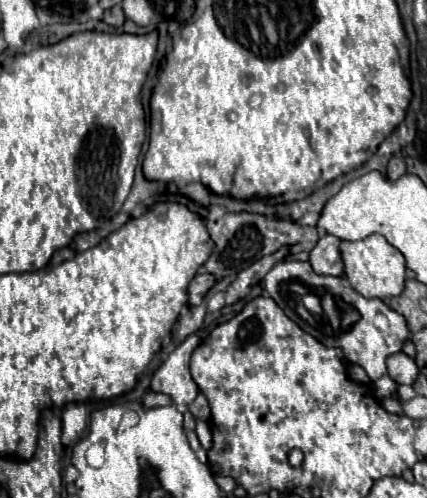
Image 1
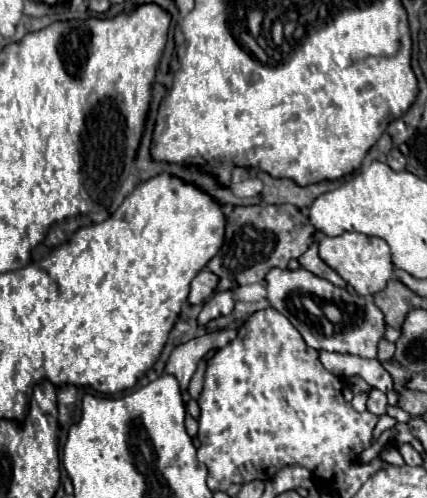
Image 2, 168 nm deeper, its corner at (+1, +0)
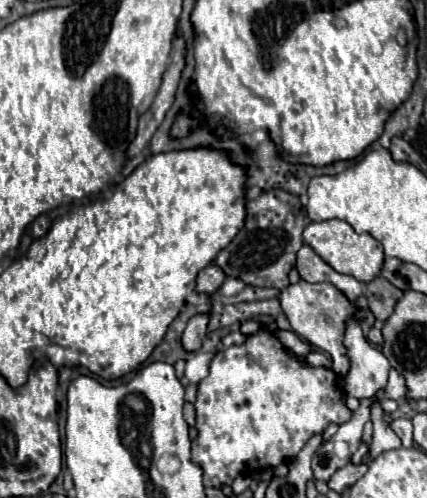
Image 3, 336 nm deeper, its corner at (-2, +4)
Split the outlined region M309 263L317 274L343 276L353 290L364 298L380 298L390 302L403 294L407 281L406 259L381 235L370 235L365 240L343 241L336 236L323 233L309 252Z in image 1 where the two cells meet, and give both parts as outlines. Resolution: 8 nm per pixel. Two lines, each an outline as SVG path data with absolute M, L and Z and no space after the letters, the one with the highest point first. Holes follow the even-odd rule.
M323 233L309 252L309 263L317 274L326 276L343 276L344 263L340 252L340 244L336 236Z
M370 235L365 240L343 241L340 252L344 263L343 275L353 290L364 298L380 298L390 302L403 294L407 281L406 259L403 259L402 252L387 243L381 235Z

